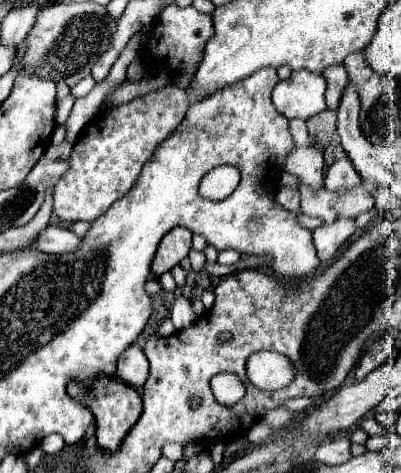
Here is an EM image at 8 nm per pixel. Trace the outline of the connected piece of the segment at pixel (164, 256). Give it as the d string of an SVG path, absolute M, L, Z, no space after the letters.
M173 228L169 234L165 234L151 264L151 272L155 276L161 276L169 272L175 264L179 264L191 248L191 236L193 234L185 228Z

